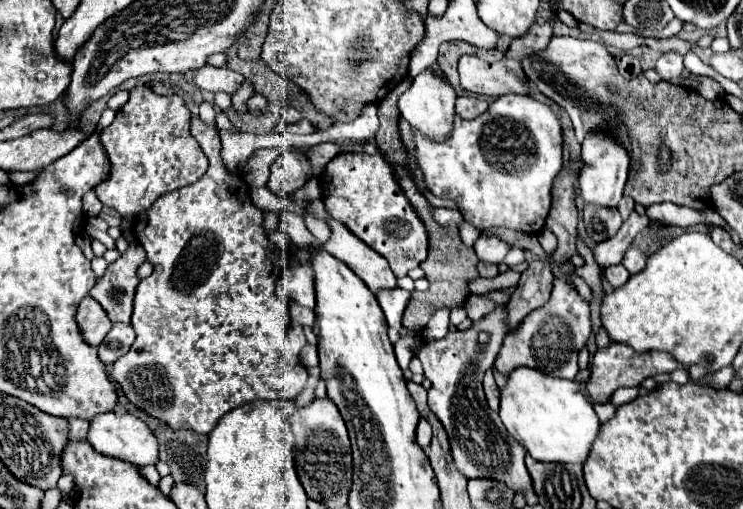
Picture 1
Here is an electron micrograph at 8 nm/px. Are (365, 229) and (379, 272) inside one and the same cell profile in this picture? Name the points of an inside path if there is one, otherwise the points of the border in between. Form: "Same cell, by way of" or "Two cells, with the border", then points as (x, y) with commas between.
Two cells, with the border (329, 216), (341, 221), (356, 237), (362, 239), (368, 247), (372, 247), (374, 251), (377, 251), (388, 261), (392, 273), (397, 278)

